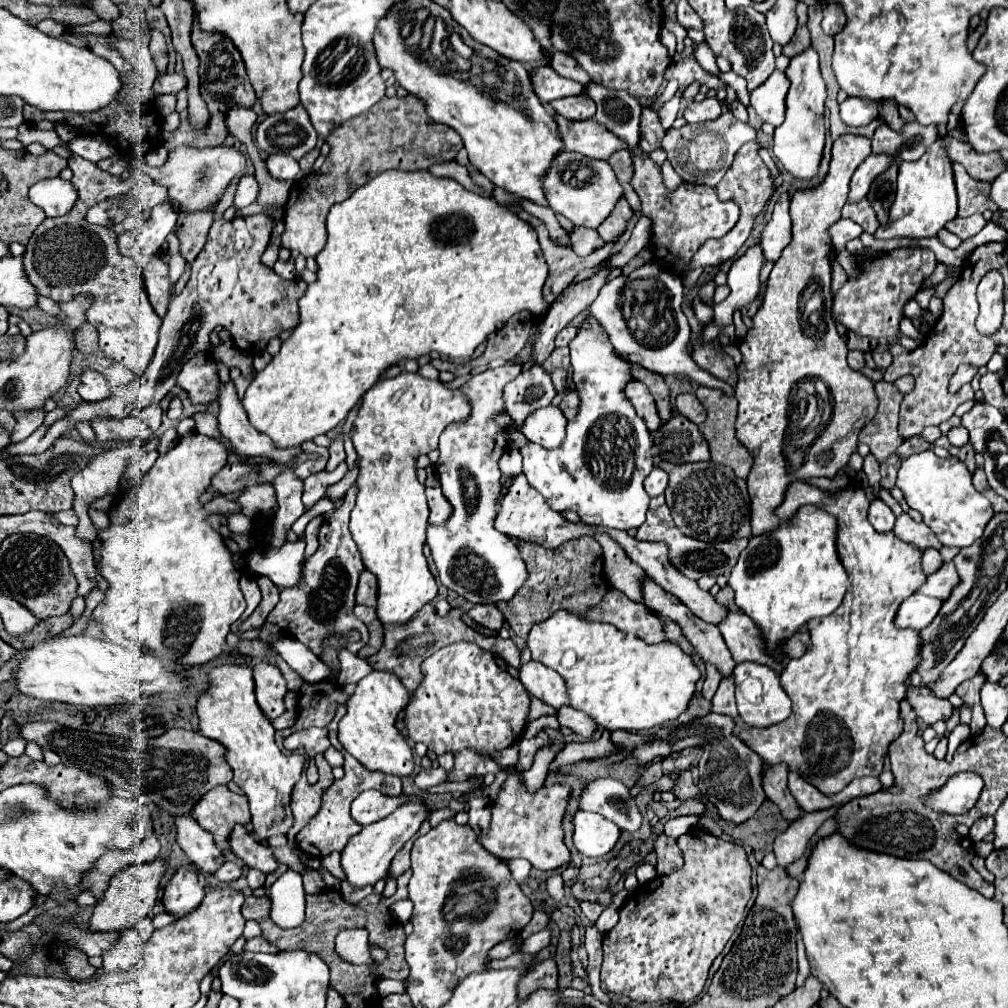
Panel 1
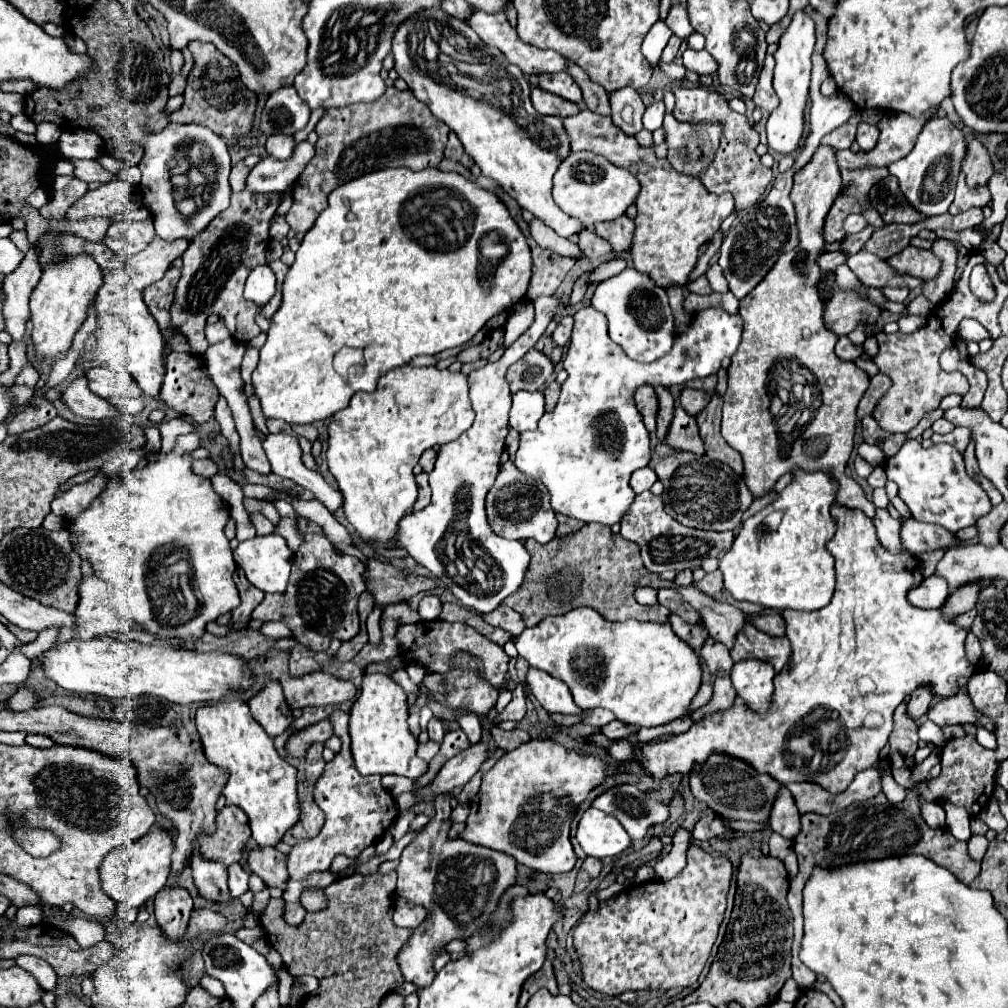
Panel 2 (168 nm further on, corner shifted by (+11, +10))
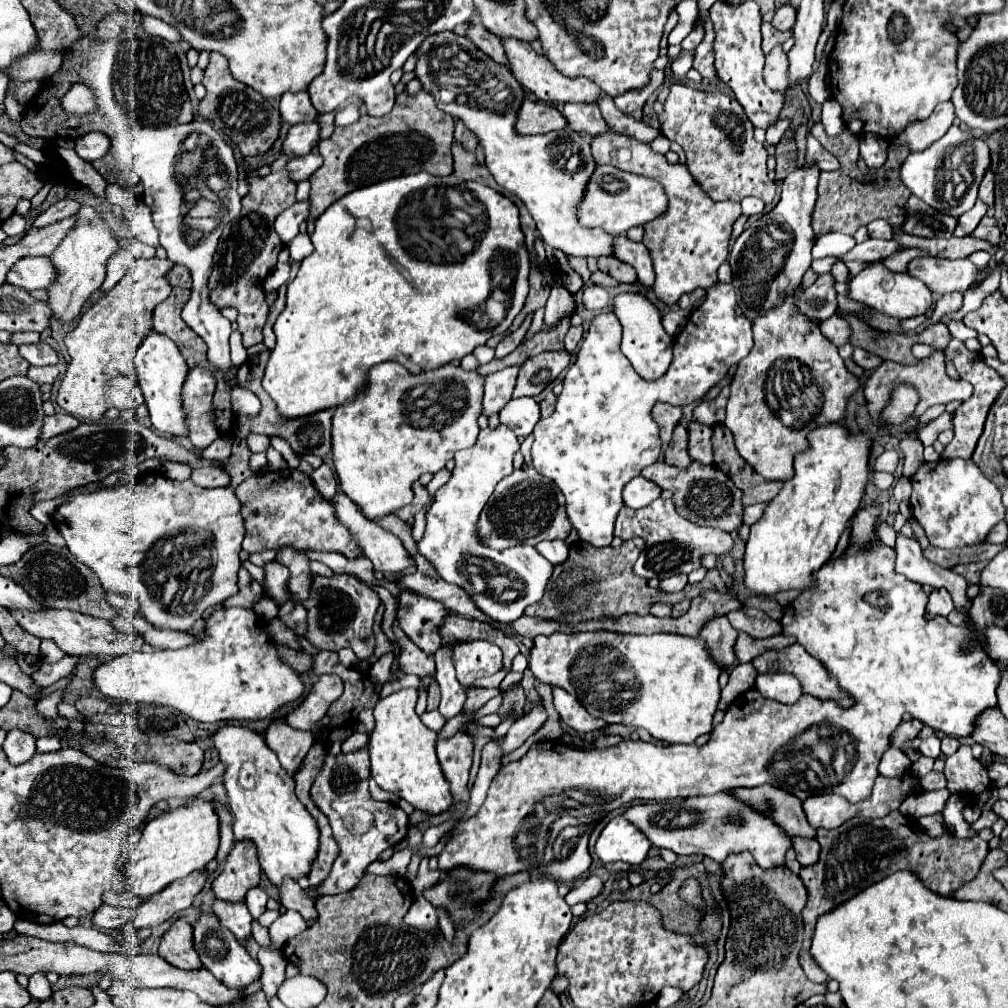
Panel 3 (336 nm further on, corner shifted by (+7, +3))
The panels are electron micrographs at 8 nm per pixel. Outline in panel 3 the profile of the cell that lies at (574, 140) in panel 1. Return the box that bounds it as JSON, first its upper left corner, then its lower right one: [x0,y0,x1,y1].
[591,130,741,304]

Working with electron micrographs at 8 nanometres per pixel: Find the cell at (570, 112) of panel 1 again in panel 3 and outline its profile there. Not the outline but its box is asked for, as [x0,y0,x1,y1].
[515,98,567,134]

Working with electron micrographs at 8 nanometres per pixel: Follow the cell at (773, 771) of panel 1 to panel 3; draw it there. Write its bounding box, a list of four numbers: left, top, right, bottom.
[791,838,819,866]

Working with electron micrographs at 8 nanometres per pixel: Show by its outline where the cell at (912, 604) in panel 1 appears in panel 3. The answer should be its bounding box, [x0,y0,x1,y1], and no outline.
[927,588,955,616]

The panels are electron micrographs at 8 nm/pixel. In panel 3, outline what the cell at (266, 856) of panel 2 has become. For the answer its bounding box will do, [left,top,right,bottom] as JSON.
[279,878,317,920]

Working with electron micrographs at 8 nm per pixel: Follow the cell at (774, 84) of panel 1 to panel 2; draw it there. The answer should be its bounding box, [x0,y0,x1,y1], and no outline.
[753,55,779,111]

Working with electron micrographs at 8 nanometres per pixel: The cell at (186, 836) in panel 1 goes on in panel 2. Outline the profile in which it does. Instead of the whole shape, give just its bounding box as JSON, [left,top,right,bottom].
[191,853,231,905]

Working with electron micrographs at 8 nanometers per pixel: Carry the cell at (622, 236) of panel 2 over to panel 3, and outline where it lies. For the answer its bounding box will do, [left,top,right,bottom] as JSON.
[613,234,655,286]

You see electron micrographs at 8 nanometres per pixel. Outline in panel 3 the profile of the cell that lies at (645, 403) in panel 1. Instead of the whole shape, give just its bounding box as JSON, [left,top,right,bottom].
[651,402,683,446]

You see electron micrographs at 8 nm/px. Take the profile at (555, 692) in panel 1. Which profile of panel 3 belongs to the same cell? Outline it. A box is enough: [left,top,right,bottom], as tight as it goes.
[553,686,607,734]

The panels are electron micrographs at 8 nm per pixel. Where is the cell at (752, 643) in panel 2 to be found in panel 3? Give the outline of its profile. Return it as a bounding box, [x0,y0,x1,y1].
[753,644,851,708]

